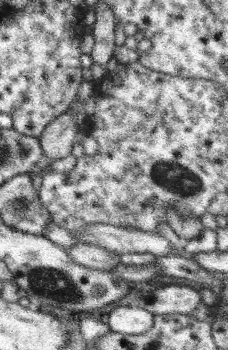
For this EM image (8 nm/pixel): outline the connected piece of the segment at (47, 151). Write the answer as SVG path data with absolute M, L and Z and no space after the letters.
M70 106L66 112L59 114L39 136L39 143L43 154L50 160L70 156L72 146L78 137L78 127L70 113Z

